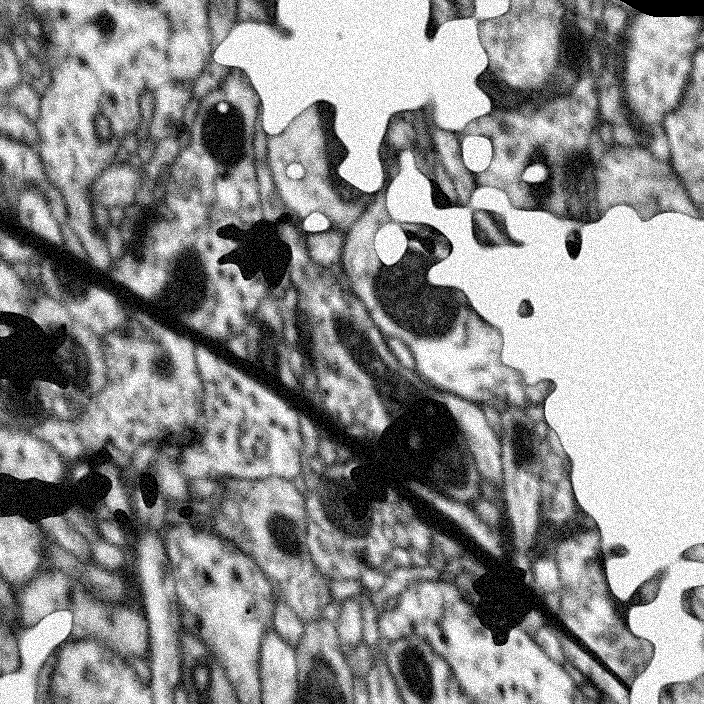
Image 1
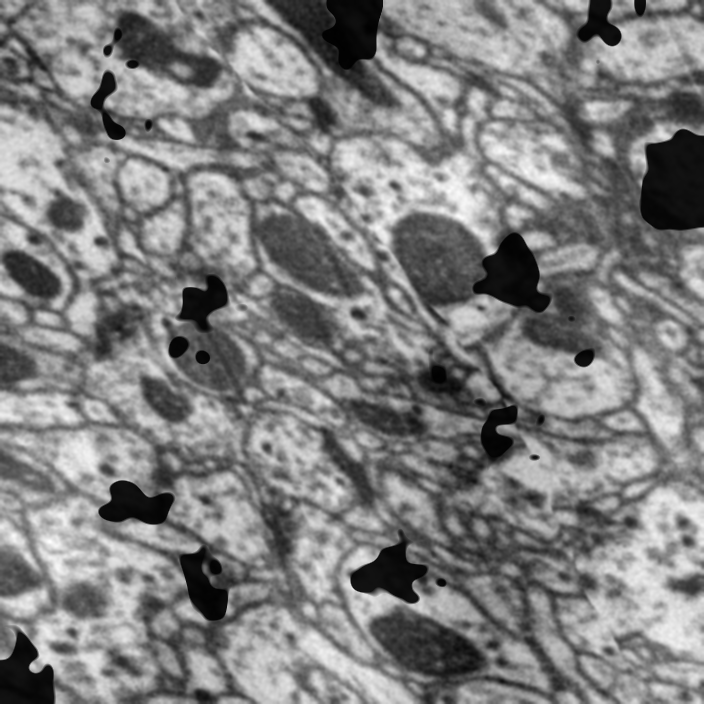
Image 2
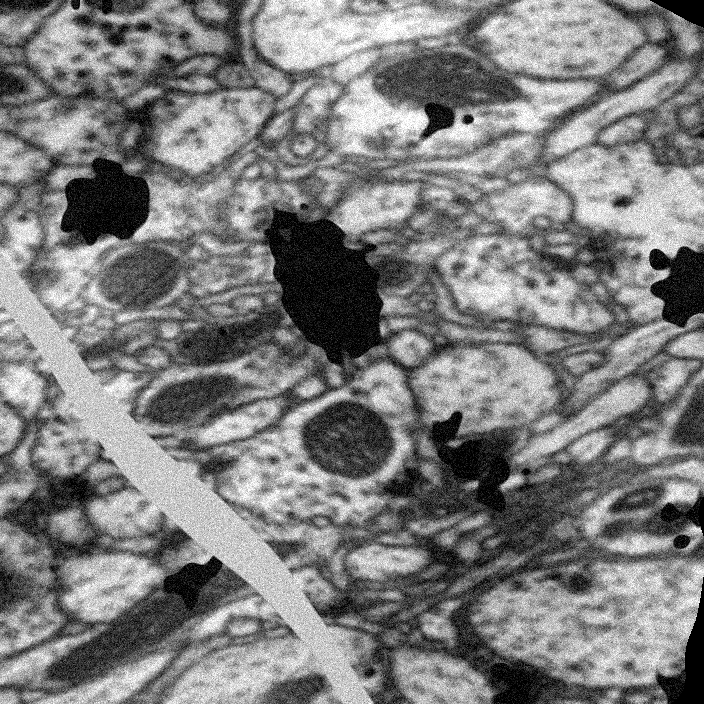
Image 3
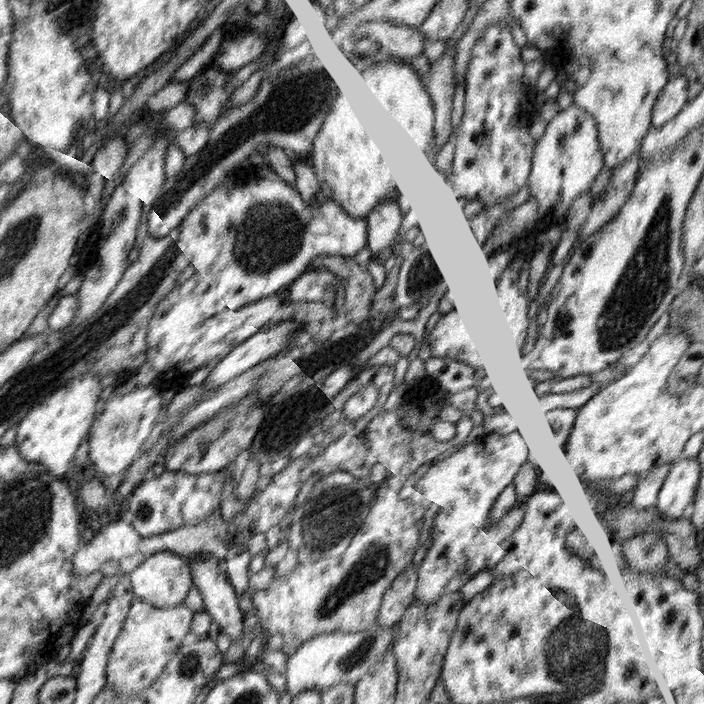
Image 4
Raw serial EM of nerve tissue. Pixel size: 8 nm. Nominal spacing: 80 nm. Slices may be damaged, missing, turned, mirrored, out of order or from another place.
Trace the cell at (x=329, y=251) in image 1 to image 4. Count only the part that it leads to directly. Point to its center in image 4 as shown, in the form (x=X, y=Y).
(x=382, y=227)

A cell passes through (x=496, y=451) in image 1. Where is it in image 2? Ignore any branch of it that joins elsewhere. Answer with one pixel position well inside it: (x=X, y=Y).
(x=322, y=215)

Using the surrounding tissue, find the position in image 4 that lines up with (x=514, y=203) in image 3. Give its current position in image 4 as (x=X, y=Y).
(x=567, y=171)

